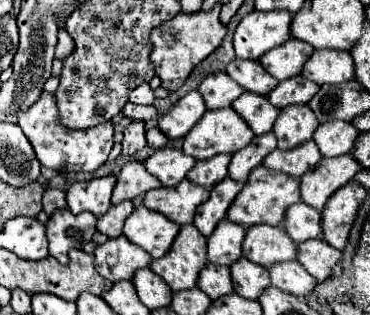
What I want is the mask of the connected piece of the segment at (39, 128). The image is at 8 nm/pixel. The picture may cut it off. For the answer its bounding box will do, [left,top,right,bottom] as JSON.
[17,92,113,172]

